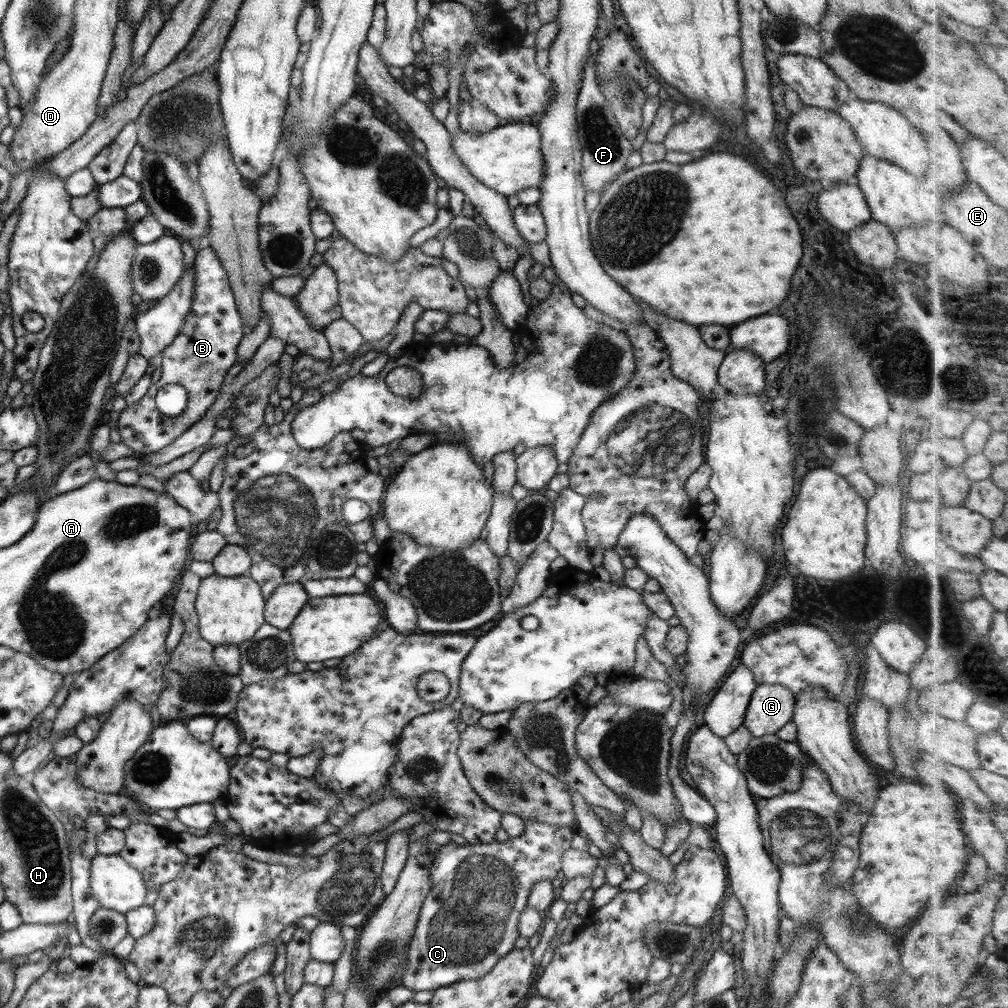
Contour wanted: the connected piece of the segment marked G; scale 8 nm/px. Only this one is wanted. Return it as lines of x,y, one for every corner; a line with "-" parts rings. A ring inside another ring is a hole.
779,684
756,685
745,711
742,725
752,738
774,734
791,720
795,699

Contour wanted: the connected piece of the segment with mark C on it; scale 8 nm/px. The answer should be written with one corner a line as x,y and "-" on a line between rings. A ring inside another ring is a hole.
523,820
524,829
519,836
503,842
493,839
487,844
456,844
452,840
441,845
429,866
429,894
420,906
417,922
408,942
408,966
402,977
405,988
435,990
461,980
476,980
514,949
517,940
517,920
526,907
531,887
537,881
551,881
561,870
561,854
569,849
576,830
567,826
551,826
547,822

